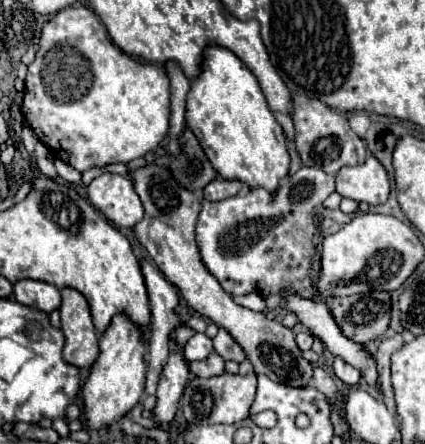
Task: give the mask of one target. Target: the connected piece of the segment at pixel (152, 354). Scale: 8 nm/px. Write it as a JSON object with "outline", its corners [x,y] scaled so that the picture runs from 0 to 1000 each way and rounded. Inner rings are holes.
{"outline":[[[332,583],[332,615],[341,628],[341,646],[346,646],[346,669],[351,669],[351,696],[355,696],[355,750],[351,750],[351,827],[346,827],[346,872],[341,885],[346,890],[365,890],[369,881],[369,863],[374,849],[384,840],[384,827],[393,818],[398,804],[398,773],[402,773],[402,750],[412,745],[416,727],[421,727],[421,709],[416,709],[416,691],[426,682],[421,673],[421,655],[384,624],[384,615],[355,597],[346,583]]]}

